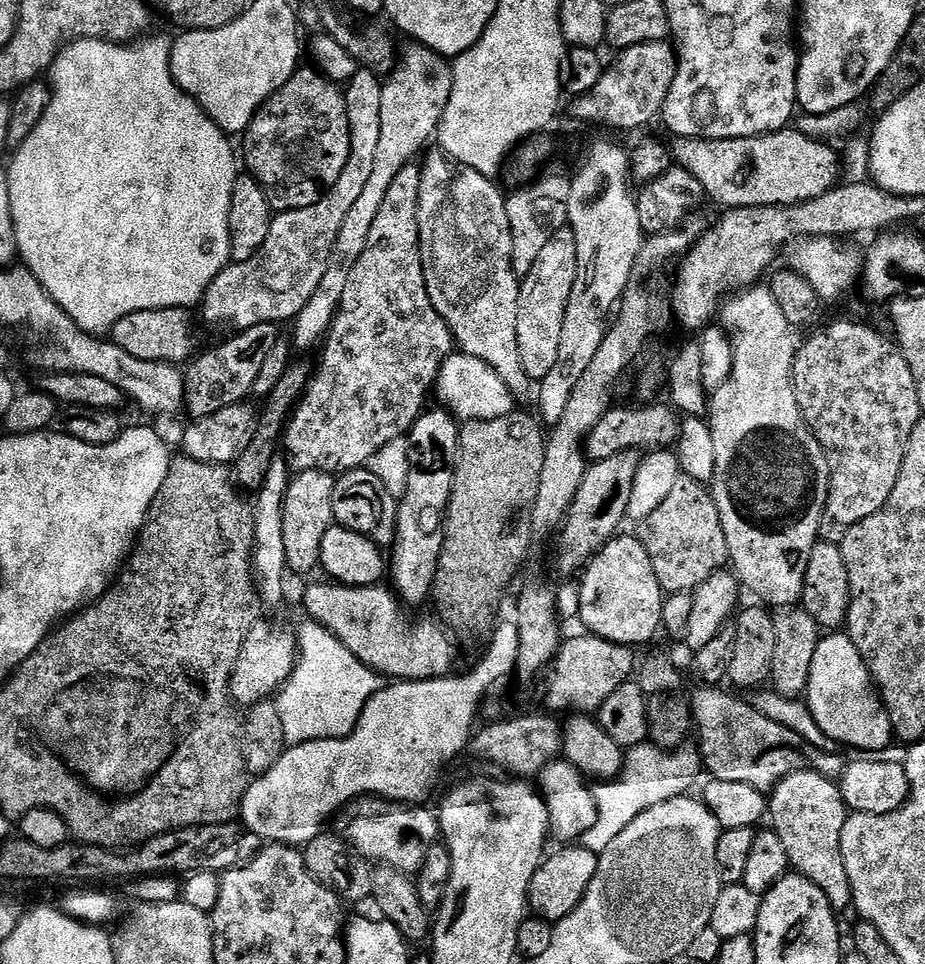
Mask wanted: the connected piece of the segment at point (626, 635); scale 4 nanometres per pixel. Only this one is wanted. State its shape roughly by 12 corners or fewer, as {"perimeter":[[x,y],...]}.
{"perimeter":[[635,535],[583,569],[580,620],[615,644],[661,631],[666,595]]}

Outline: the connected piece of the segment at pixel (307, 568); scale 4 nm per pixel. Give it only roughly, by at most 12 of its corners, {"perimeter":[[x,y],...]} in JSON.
{"perimeter":[[300,470],[284,495],[282,536],[295,572],[320,568],[334,526],[331,472]]}

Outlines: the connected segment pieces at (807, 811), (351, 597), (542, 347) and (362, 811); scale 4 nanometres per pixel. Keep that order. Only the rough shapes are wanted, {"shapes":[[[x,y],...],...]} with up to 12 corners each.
{"shapes":[[[810,768],[771,789],[766,816],[791,867],[852,904],[839,783]],[[312,584],[311,619],[396,682],[456,664],[435,615],[411,620],[391,587]],[[571,228],[523,273],[518,348],[532,382],[554,366],[576,273]],[[362,796],[338,832],[355,855],[416,874],[440,836],[428,806]]]}

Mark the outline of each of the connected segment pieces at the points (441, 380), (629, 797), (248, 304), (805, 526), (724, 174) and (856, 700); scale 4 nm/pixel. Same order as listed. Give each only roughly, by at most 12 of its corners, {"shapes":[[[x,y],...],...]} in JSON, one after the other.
{"shapes":[[[453,351],[434,396],[457,421],[514,411],[506,382],[481,360]],[[699,747],[627,749],[594,788],[582,846],[606,850],[638,814],[691,793]],[[382,80],[343,89],[346,170],[214,278],[198,311],[243,330],[295,321],[374,170]],[[768,286],[727,297],[710,491],[736,579],[801,603],[828,459]],[[789,126],[676,138],[727,210],[788,208],[842,180],[831,143]],[[818,642],[806,703],[837,745],[880,754],[892,723],[858,646]]]}

